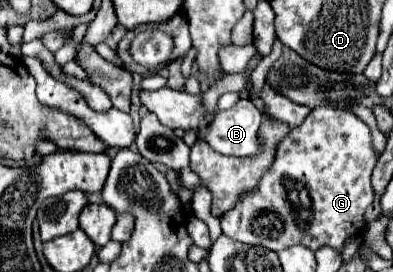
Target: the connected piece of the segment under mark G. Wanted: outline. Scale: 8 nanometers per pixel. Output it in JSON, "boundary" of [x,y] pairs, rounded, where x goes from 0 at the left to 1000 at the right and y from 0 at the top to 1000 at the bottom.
{"boundary":[[[822,386],[791,401],[776,445],[751,467],[730,511],[705,548],[705,585],[695,614],[669,643],[664,673],[649,702],[618,717],[593,776],[578,776],[562,798],[567,864],[618,886],[634,901],[659,901],[690,915],[700,930],[740,908],[776,901],[791,923],[817,915],[822,901],[847,908],[858,930],[873,923],[878,886],[924,857],[929,842],[929,768],[949,746],[949,688],[944,688],[944,629],[959,599],[959,563],[944,533],[939,467],[903,430],[898,415]]]}

